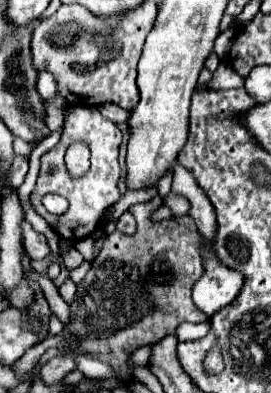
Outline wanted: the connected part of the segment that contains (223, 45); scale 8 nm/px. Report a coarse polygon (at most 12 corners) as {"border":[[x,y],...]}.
{"border":[[228,28],[216,38],[214,52],[222,58],[236,34]]}

